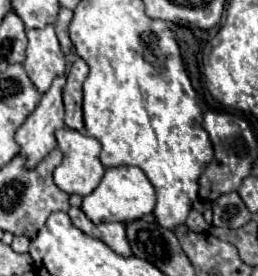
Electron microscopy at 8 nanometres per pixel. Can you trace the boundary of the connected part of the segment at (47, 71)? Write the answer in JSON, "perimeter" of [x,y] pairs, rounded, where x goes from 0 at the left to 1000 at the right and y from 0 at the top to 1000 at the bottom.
{"perimeter":[[[205,91],[167,105],[112,105],[105,134],[112,163],[89,243],[136,322],[151,337],[174,337],[198,315],[198,293],[252,264],[260,214],[229,170]]]}

